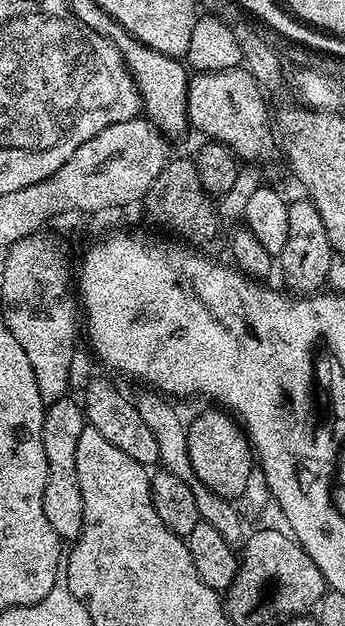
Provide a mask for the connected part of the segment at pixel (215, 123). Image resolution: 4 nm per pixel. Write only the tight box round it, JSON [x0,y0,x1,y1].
[186,68,272,164]

